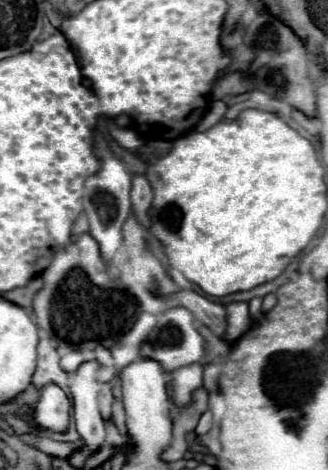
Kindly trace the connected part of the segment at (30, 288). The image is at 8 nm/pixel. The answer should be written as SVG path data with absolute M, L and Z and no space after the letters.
M34 277L34 279L28 281L28 285L18 287L18 289L12 289L6 295L10 295L10 299L14 299L14 303L22 303L22 307L30 307L32 305L32 299L40 291L40 287L42 287L42 279L40 277Z

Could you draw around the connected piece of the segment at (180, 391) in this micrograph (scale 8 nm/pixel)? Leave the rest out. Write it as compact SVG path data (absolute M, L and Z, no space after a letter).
M186 365L172 371L172 401L176 407L192 403L192 393L202 385L202 365Z

